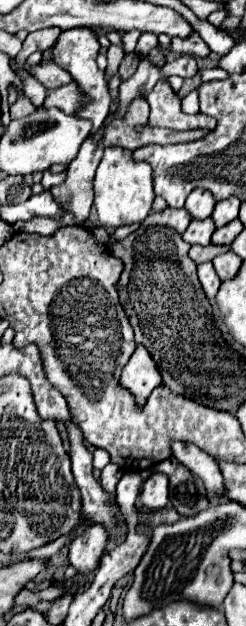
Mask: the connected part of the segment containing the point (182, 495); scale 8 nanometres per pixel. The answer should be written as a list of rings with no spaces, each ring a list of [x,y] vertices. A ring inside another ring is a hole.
[[[176,458],[156,464],[154,470],[164,472],[170,478],[170,504],[180,516],[196,516],[210,506],[204,482],[198,476],[192,476],[192,472]]]

